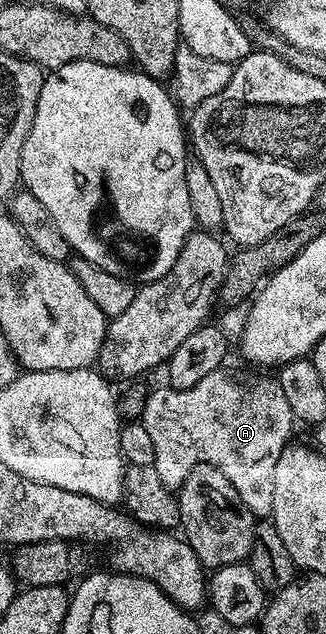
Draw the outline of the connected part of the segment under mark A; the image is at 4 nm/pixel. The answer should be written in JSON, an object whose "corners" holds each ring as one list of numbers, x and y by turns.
{"corners":[[222,367,211,371,211,375,203,375,203,379,199,379,199,383,195,383,186,389,175,389,172,387,164,387,165,389,157,389,148,394,145,398,145,409,141,412,140,424,145,424,145,433,149,436,149,441,153,444,153,457,151,464,159,471,159,479,163,479,163,483,168,489,178,490,187,479,187,475,191,475,191,471,197,465,214,465,219,467,219,471,223,471,223,475,227,475,231,479,231,487,235,487,235,491,239,491,239,499,243,499,245,506,253,513,254,518,265,519,272,514,275,507,275,463,279,463,279,455,285,450,286,445,290,444,293,433,293,425,295,426,295,418,291,411,291,406,287,404,287,399,283,396,283,387,279,387,276,376,264,377,264,372,253,371,257,373,232,373,228,367]]}

